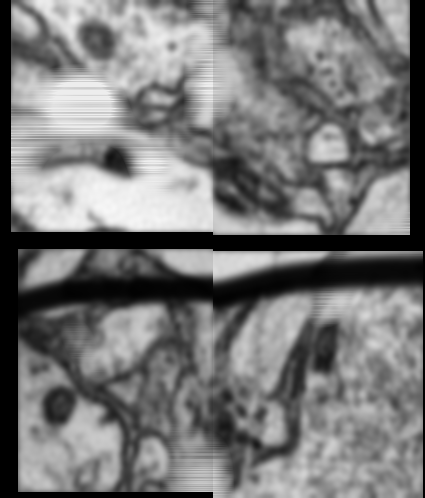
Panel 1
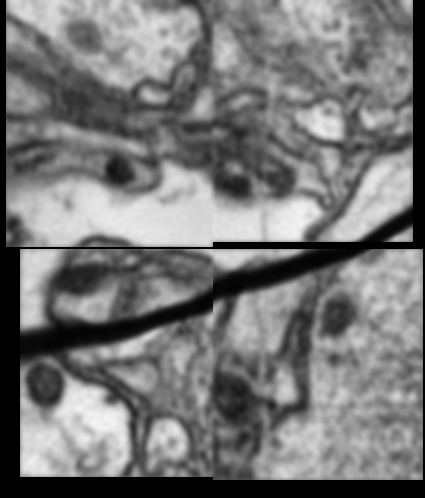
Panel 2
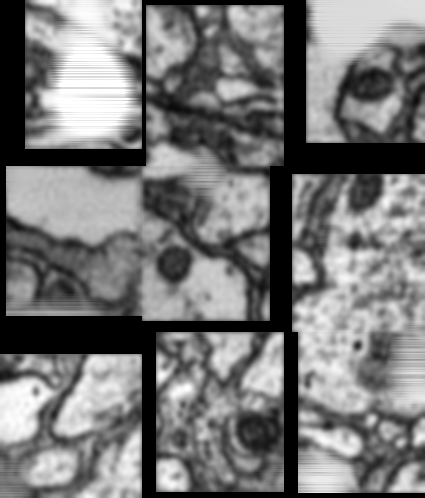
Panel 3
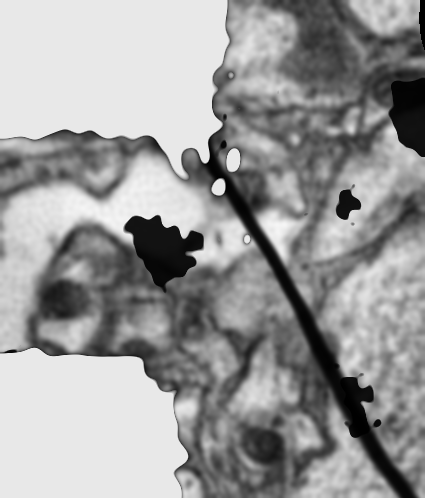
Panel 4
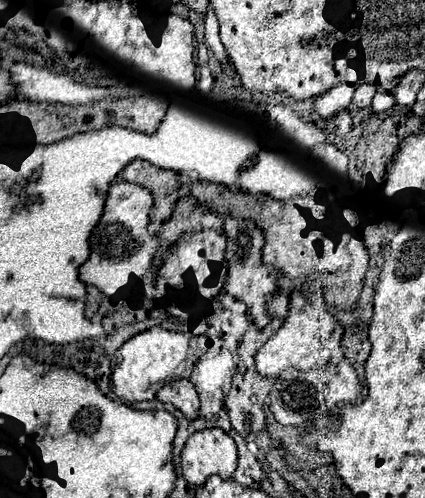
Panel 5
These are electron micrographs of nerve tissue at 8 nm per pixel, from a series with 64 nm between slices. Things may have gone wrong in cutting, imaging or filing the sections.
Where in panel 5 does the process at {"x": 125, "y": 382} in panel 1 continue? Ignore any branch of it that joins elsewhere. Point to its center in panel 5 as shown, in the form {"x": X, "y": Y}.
{"x": 181, "y": 393}

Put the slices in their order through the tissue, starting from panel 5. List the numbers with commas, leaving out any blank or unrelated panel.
5, 4, 3, 2, 1

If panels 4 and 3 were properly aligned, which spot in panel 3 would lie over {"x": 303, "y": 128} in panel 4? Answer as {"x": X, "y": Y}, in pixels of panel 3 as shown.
{"x": 362, "y": 440}

